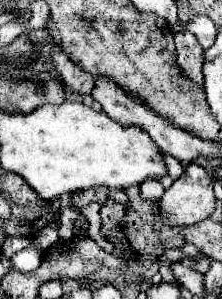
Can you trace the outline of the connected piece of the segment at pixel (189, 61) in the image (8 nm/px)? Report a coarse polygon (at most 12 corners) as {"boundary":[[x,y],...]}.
{"boundary":[[190,31],[173,32],[180,69],[202,85],[204,49]]}

